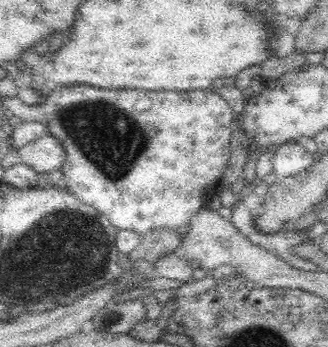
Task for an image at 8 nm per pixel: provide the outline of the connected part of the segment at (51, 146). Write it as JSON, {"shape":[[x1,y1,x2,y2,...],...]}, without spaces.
{"shape":[[45,135,38,141,27,143,18,149,22,163,36,173,50,174,61,169,66,160,62,143,54,136]]}

